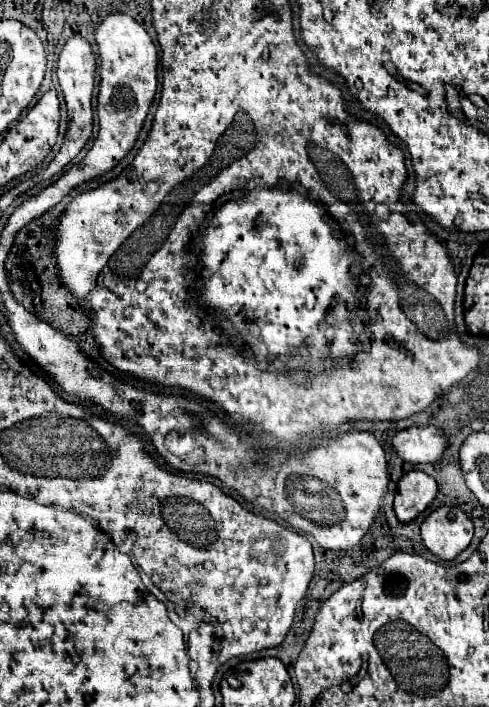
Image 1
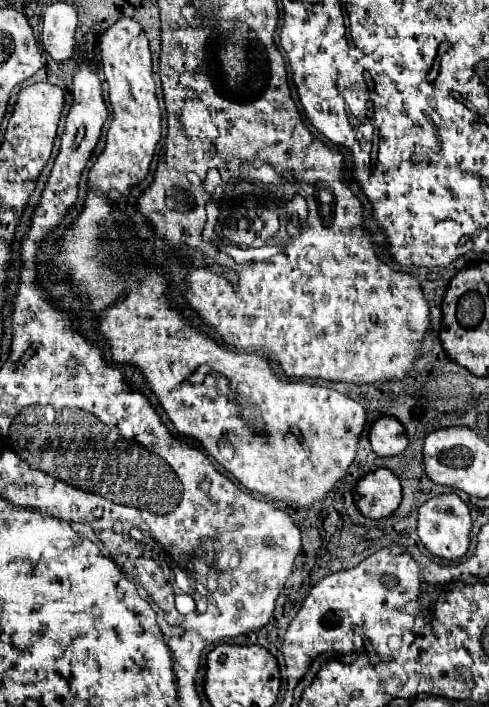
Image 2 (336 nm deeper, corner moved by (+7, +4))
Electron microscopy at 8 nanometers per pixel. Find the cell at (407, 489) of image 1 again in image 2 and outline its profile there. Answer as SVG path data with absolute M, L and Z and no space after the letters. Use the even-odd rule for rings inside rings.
M385 469L365 473L353 487L355 507L369 519L391 515L401 503L401 483Z

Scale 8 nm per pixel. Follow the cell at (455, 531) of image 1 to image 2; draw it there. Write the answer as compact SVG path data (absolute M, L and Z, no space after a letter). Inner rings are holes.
M455 493L437 495L419 507L417 533L419 533L419 539L423 541L423 545L427 547L427 551L433 553L435 557L449 559L449 561L461 559L469 549L471 525L473 525L473 521L471 521L469 507Z

